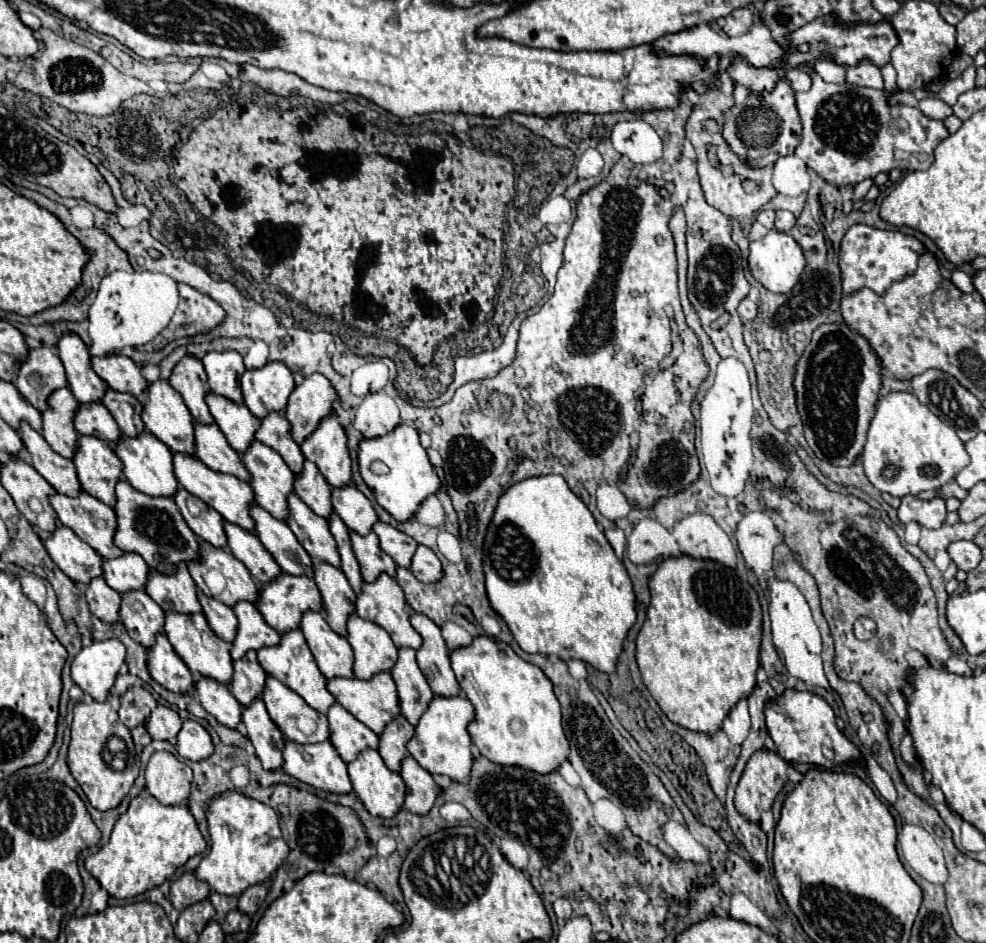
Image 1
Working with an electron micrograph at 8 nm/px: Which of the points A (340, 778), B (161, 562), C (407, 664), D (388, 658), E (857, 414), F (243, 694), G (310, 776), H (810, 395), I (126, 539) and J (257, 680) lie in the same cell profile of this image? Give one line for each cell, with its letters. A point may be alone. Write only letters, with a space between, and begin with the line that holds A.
A G
B I
C
D
E H
F J

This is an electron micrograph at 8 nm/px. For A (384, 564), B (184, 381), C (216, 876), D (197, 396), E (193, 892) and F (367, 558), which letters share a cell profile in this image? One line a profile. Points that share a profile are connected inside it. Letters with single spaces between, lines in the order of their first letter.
A F
B D
C
E

